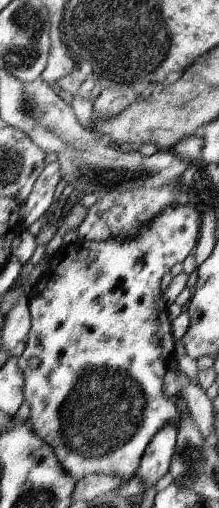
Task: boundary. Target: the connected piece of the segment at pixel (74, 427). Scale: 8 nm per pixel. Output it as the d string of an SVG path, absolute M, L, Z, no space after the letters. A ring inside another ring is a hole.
M181 202L175 206L164 209L163 213L156 217L154 221L148 222L143 227L142 234L136 234L135 238L108 238L104 241L95 242L94 240L78 240L66 242L56 250L48 263L45 272L34 284L31 294L28 296L31 310L31 330L24 353L18 358L19 366L25 377L23 389L23 399L30 403L31 414L28 421L33 425L34 431L47 443L55 452L56 457L64 469L76 479L88 478L94 475L104 474L105 476L117 476L123 478L124 482L132 479L139 469L144 451L147 451L152 438L163 429L164 426L171 424L178 425L181 420L181 411L177 404L177 397L167 397L162 391L162 381L164 375L170 367L170 362L174 360L175 339L171 330L171 322L168 319L168 309L162 297L160 289L160 279L162 275L170 272L176 263L182 263L188 255L193 253L199 238L199 227L202 217L196 202ZM34 357L38 359L39 365L36 369L30 368L28 361Z

